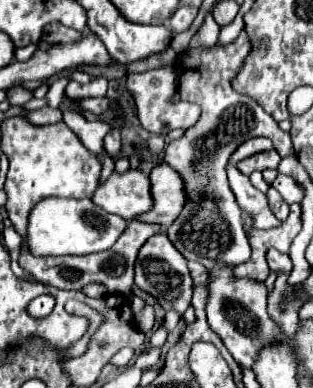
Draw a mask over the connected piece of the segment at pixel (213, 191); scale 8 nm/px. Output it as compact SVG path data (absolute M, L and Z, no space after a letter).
M242 30L230 44L214 44L210 48L194 48L180 54L180 60L190 60L190 66L178 74L178 94L182 100L198 104L202 114L182 138L172 140L164 150L164 160L184 174L188 190L188 206L184 206L176 222L168 226L168 236L186 260L198 260L210 270L206 300L208 324L222 338L234 360L248 368L260 348L280 340L280 330L276 330L276 324L268 320L266 314L266 284L252 278L234 278L232 268L248 262L252 250L248 248L248 238L242 226L242 208L228 186L224 168L232 150L254 136L268 136L272 142L290 142L290 134L284 132L258 102L232 88L232 80L250 50L250 38Z

